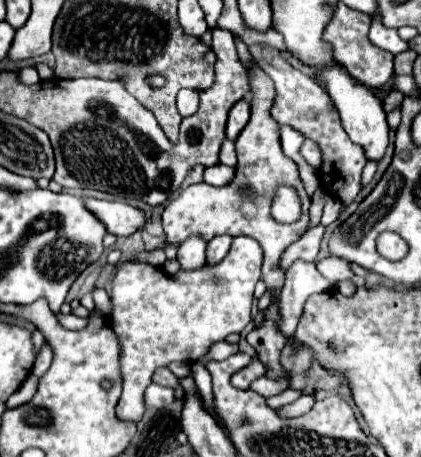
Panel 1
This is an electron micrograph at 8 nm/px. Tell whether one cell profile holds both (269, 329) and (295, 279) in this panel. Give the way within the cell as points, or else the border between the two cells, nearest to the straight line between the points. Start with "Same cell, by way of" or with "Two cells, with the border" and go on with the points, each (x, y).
Two cells, with the border (274, 302), (276, 307), (276, 314), (279, 315), (279, 322), (277, 325), (278, 330), (287, 339)

